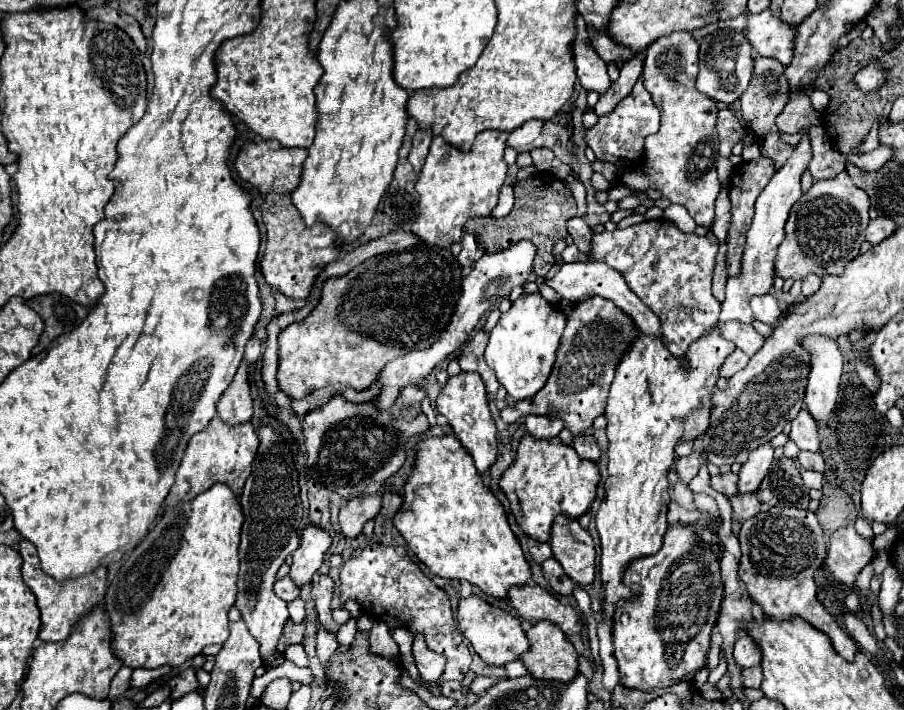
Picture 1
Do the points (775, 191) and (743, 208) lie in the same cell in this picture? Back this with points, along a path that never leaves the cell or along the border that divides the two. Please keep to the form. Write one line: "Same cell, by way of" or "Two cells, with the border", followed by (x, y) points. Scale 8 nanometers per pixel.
Two cells, with the border (746, 236), (754, 217), (756, 200), (759, 198), (764, 186), (767, 186), (768, 180), (771, 180), (771, 177), (776, 173), (776, 170)

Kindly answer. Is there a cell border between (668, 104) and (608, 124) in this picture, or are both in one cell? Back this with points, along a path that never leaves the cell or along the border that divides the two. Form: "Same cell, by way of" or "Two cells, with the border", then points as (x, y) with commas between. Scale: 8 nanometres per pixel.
Two cells, with the border (643, 155), (645, 139), (659, 130), (660, 111), (657, 105), (655, 105), (651, 93), (645, 89), (642, 78)

